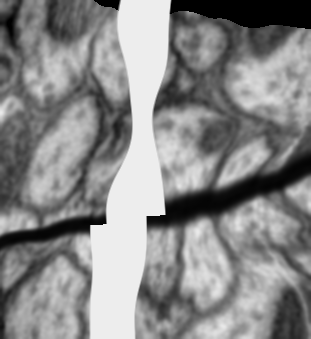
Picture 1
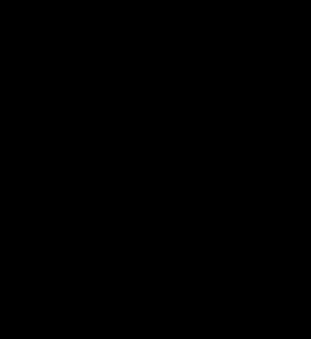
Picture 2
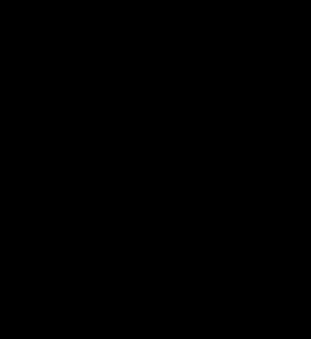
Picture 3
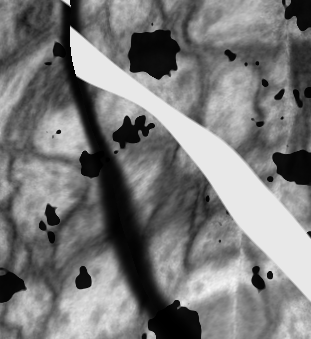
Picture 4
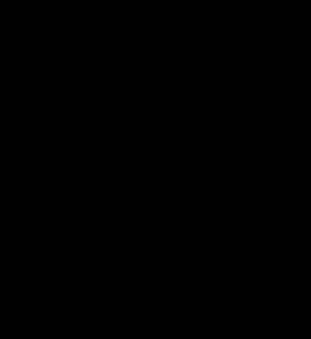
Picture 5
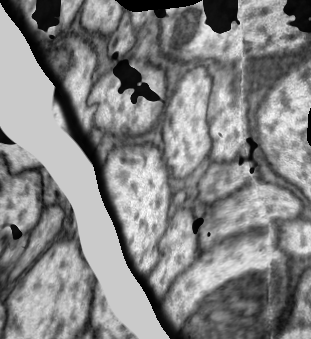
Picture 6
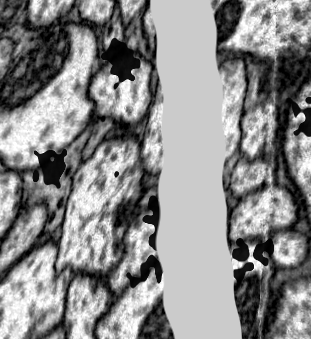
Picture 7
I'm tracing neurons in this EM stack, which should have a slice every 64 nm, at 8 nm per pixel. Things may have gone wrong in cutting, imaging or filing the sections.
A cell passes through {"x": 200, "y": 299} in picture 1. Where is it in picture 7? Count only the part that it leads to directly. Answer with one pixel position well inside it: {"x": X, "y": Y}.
{"x": 141, "y": 243}

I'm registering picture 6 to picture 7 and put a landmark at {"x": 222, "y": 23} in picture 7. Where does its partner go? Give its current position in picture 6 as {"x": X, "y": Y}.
{"x": 178, "y": 25}

